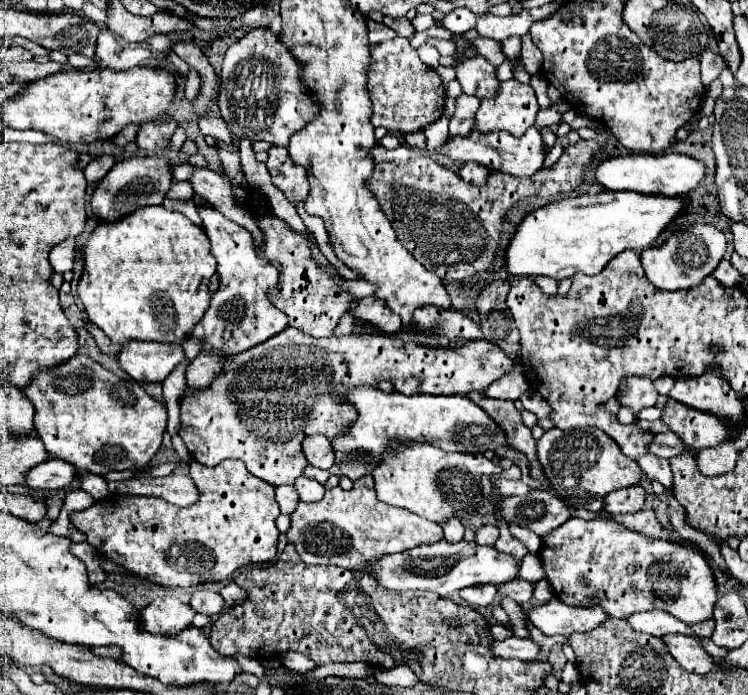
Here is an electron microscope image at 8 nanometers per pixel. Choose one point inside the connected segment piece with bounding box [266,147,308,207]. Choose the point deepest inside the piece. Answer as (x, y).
(289, 178)

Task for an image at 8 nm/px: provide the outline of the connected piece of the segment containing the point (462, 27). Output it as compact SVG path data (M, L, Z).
M454 9L452 13L446 15L444 27L446 27L448 31L456 33L456 35L462 35L462 33L466 33L468 29L474 27L476 19L478 19L478 17L476 17L472 11L466 11L466 9Z

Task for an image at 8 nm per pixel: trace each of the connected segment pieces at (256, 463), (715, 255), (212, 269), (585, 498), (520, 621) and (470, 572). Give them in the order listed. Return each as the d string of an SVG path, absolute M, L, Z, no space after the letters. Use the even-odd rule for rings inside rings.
M286 327L286 331L278 333L274 339L242 351L234 357L228 357L222 371L226 373L216 377L212 385L204 391L188 395L180 405L180 435L190 451L190 455L206 467L214 467L224 459L240 459L246 469L258 479L278 487L294 483L296 477L302 475L306 457L302 455L302 439L312 433L322 433L328 439L342 433L342 423L350 423L354 419L354 409L342 403L332 401L332 389L338 383L346 383L348 387L358 385L378 385L378 379L388 379L396 391L404 395L430 393L430 395L466 395L470 391L486 391L490 383L510 371L512 359L506 359L506 353L494 343L482 341L466 341L458 347L426 347L412 341L400 341L392 335L346 335L346 337L326 337L316 339L298 329ZM234 363L234 372L226 371ZM254 363L258 363L258 379L254 379Z
M706 223L682 225L670 233L670 237L656 247L648 247L640 253L642 267L652 285L664 291L678 291L696 287L704 277L708 277L726 253L726 237L720 229Z
M162 205L158 207L142 207L142 211L134 211L134 215L128 215L126 219L120 219L118 223L114 225L106 225L106 223L100 223L96 227L96 231L92 233L92 237L88 239L86 243L86 249L84 249L84 273L82 273L82 279L78 283L78 295L84 303L84 309L88 313L88 319L92 325L100 327L110 339L112 343L118 343L118 345L128 345L132 339L136 341L158 341L158 343L182 343L182 339L194 329L194 325L202 319L202 315L206 313L206 307L210 303L210 291L208 291L208 281L210 277L216 273L216 259L214 255L210 253L210 241L204 233L204 229L196 227L188 217L184 217L182 213L178 211L168 211L164 209Z
M552 427L538 439L538 457L556 495L568 503L574 503L574 507L588 511L602 511L604 495L638 485L642 477L638 463L628 459L620 451L618 443L598 427L576 427L570 431Z
M510 597L502 599L500 605L502 605L502 609L508 613L508 617L510 617L512 635L514 635L514 637L530 637L530 631L528 631L528 627L526 627L526 611L524 611L518 603L514 603Z
M446 539L418 547L414 551L404 551L402 555L386 555L378 567L370 567L370 575L382 583L386 589L426 589L434 591L442 597L448 597L464 587L472 585L504 585L518 577L520 571L520 559L500 553L494 547L482 547L476 543L448 543Z

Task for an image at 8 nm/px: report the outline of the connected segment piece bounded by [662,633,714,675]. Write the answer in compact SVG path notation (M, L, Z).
M666 635L662 637L662 641L666 643L670 655L690 673L696 675L706 675L714 663L712 657L702 649L702 645L698 643L698 639L694 637L686 637L686 635Z

